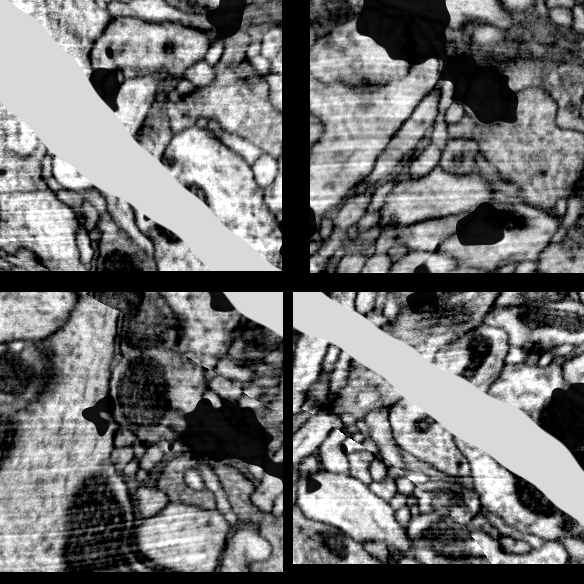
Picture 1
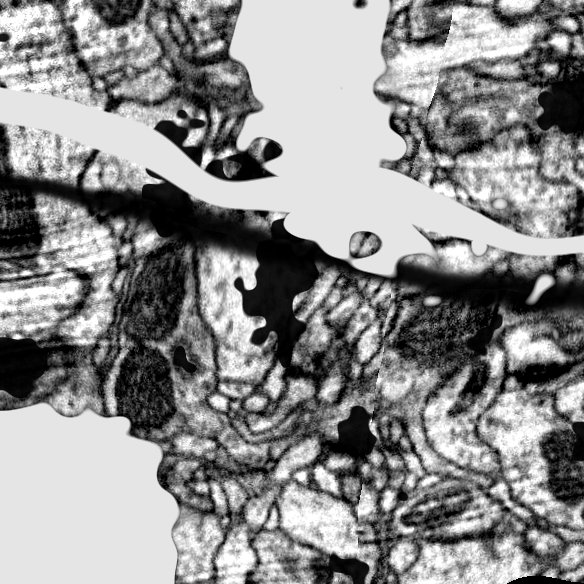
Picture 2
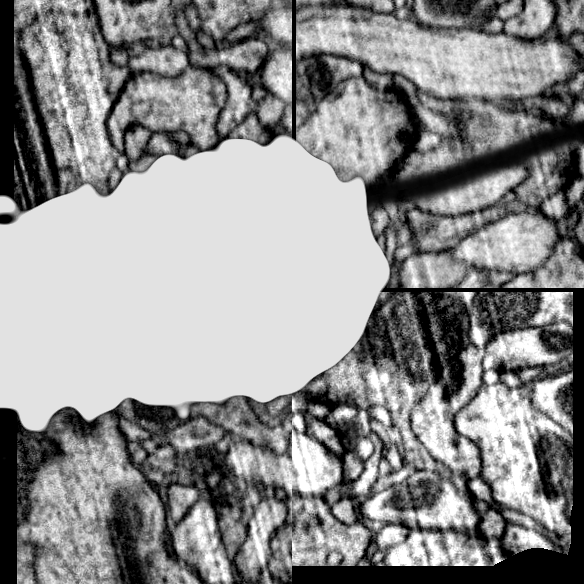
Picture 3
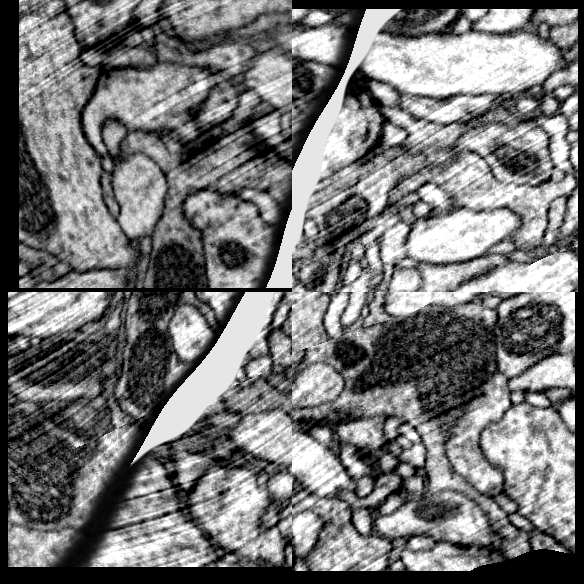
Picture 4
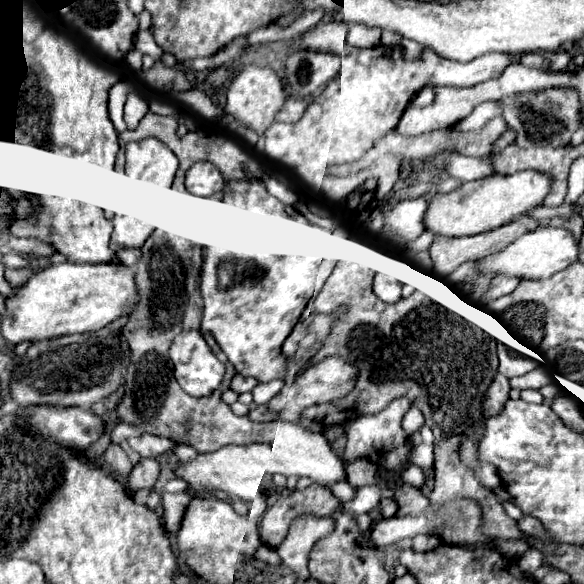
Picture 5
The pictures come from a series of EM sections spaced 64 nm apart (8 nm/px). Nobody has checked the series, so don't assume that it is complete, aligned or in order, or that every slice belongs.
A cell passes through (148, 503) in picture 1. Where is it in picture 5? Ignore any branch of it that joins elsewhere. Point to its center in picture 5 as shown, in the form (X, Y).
(175, 505)

